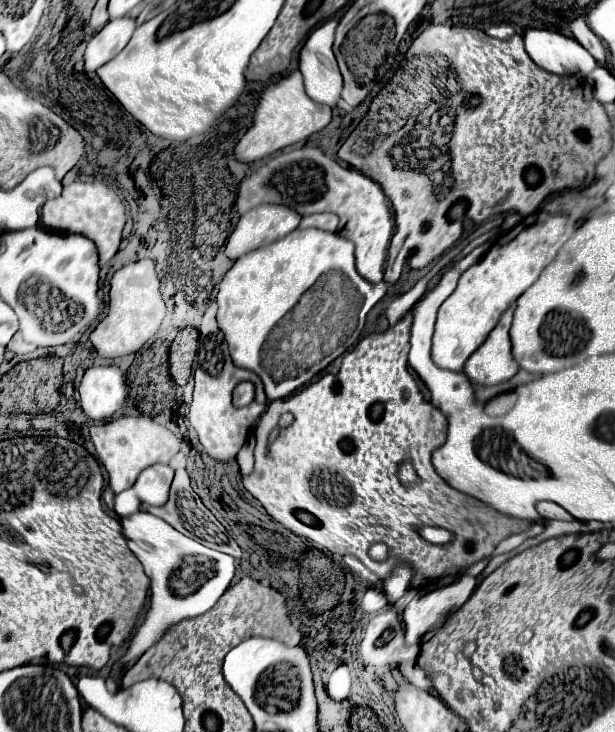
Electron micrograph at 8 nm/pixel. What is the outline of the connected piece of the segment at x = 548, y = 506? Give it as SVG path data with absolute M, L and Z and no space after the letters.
M540 501L538 505L536 505L536 511L544 517L544 519L568 519L568 511L564 509L564 507L560 507L558 503L554 503L554 501Z

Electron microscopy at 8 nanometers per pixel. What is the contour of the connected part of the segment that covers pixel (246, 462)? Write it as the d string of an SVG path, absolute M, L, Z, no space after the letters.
M250 434L248 441L242 446L236 457L242 477L249 475L253 471L255 443L254 436Z

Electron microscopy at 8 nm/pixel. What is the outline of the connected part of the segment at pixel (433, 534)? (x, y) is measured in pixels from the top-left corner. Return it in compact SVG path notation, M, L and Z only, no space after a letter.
M420 527L418 535L422 535L426 541L434 543L434 545L446 545L450 541L454 541L454 535L446 529L430 529L430 527Z

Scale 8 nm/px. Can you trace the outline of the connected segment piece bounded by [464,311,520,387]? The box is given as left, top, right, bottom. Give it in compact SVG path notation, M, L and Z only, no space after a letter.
M506 311L498 321L496 329L466 361L464 373L472 383L486 387L500 385L504 381L510 381L520 371L510 347L510 335L508 335L510 323L512 323L512 311Z

